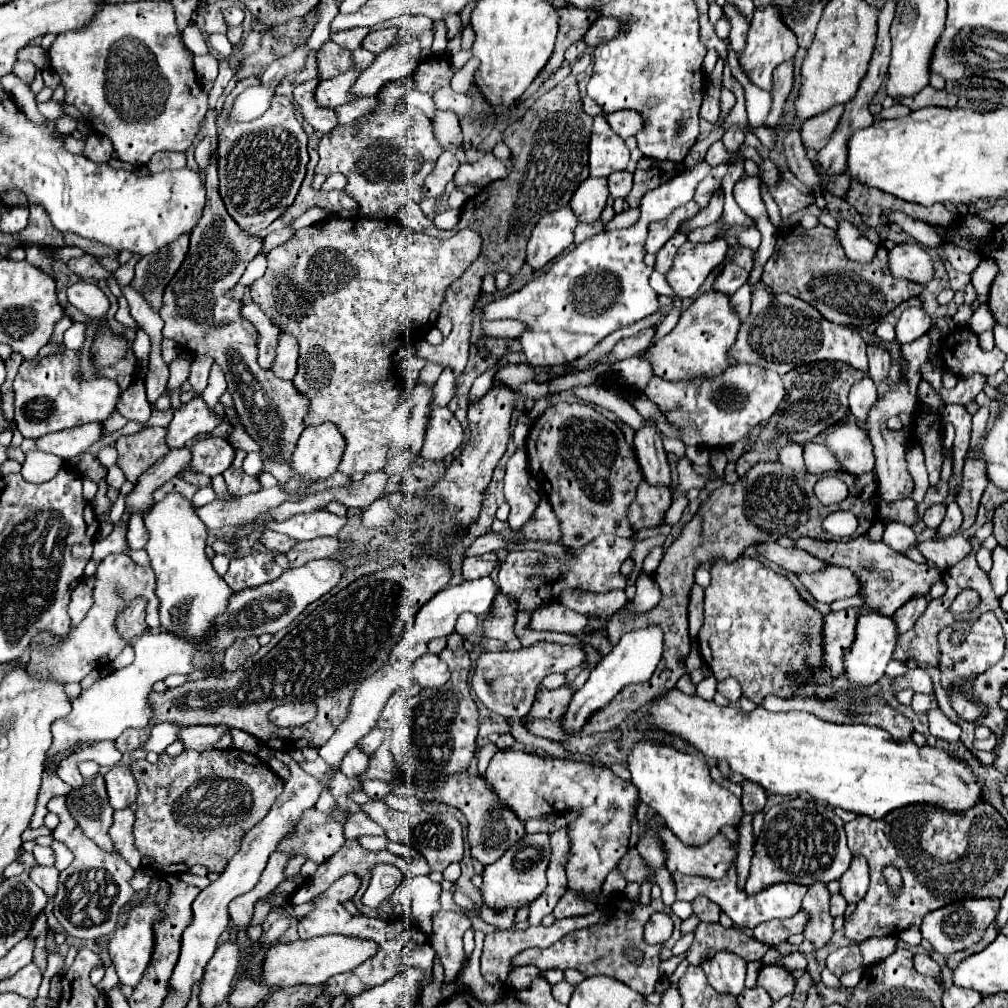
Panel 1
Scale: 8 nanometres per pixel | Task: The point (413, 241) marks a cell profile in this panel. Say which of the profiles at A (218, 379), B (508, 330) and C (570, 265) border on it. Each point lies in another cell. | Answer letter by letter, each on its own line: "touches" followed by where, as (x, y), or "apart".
A: apart
B: apart
C: apart

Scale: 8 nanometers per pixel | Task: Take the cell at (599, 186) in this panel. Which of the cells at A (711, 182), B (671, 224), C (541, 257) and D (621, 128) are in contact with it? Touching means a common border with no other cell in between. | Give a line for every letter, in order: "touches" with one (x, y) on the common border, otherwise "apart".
A: apart
B: apart
C: touches (574, 212)
D: apart

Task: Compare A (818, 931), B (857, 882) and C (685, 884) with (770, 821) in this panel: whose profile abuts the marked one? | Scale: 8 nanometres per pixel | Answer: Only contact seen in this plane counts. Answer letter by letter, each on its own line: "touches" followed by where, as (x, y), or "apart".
A: touches (816, 882)
B: touches (847, 868)
C: touches (773, 884)

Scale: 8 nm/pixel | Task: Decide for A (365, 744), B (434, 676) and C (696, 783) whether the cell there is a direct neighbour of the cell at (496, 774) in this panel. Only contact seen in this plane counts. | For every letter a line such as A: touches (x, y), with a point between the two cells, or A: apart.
A: apart
B: apart
C: touches (637, 790)

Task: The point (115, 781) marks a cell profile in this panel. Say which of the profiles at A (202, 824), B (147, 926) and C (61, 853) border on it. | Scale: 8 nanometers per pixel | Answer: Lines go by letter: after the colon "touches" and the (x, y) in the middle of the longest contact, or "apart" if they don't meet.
A: touches (135, 781)
B: apart
C: apart

